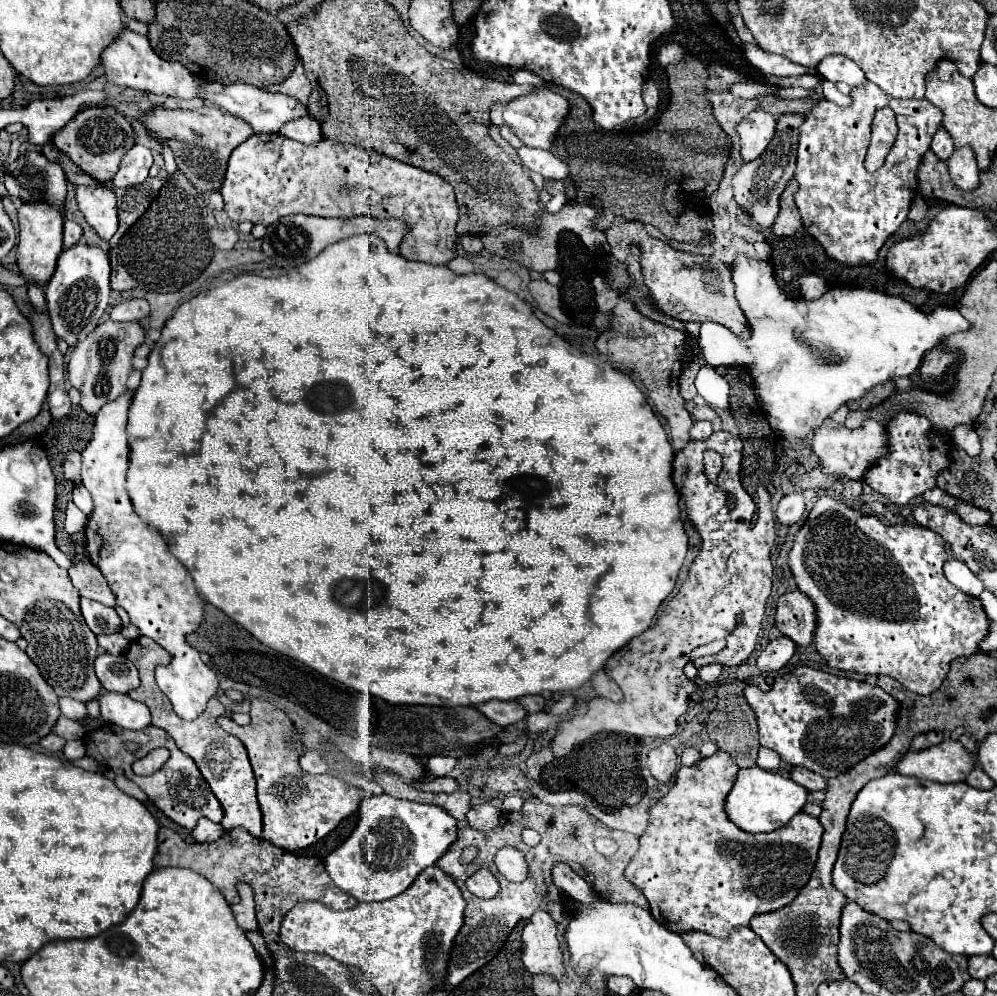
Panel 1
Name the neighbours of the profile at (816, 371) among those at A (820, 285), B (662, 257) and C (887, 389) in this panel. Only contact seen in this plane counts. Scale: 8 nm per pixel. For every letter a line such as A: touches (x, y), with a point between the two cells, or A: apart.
A: touches (816, 298)
B: touches (740, 309)
C: touches (870, 389)

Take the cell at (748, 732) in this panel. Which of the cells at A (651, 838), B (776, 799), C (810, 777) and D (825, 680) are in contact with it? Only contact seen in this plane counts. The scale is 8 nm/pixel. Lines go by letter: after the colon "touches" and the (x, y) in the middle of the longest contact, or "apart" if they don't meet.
A: touches (730, 757)
B: touches (747, 767)
C: apart
D: touches (751, 707)

